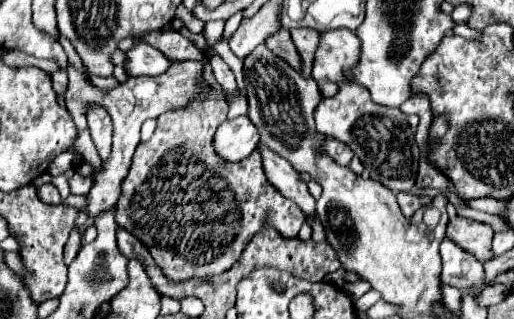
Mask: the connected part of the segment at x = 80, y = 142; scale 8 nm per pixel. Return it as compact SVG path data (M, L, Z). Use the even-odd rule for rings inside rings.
M87 130L77 132L77 138L75 138L73 146L69 146L69 150L73 150L75 154L87 158L89 162L93 162L93 166L95 166L97 172L101 170L101 158L99 158L99 154L95 150L95 144L93 144L93 140L91 140L91 136L89 136Z

